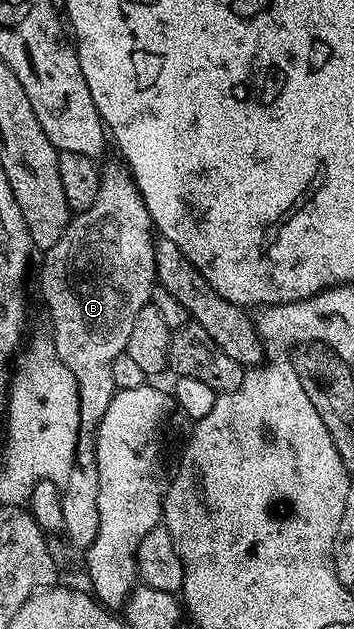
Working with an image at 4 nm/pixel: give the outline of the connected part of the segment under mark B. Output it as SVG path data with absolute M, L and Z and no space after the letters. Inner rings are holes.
M119 165L119 167L104 168L99 197L95 197L95 205L91 205L91 209L86 211L76 212L70 218L63 237L59 237L59 241L55 241L55 245L51 245L51 249L44 252L45 264L41 267L41 295L45 298L46 305L49 306L49 319L53 322L53 328L51 328L53 344L57 350L57 356L63 361L63 365L67 365L67 369L71 369L71 373L75 373L75 381L81 398L82 428L95 429L99 425L103 413L107 413L107 405L111 405L111 397L115 390L113 378L111 377L111 365L115 365L115 357L126 354L131 329L135 326L135 317L139 317L139 309L150 306L153 289L157 283L156 249L154 244L155 226L152 216L149 215L149 209L145 204L144 197L138 191L132 175L127 173L124 166Z

